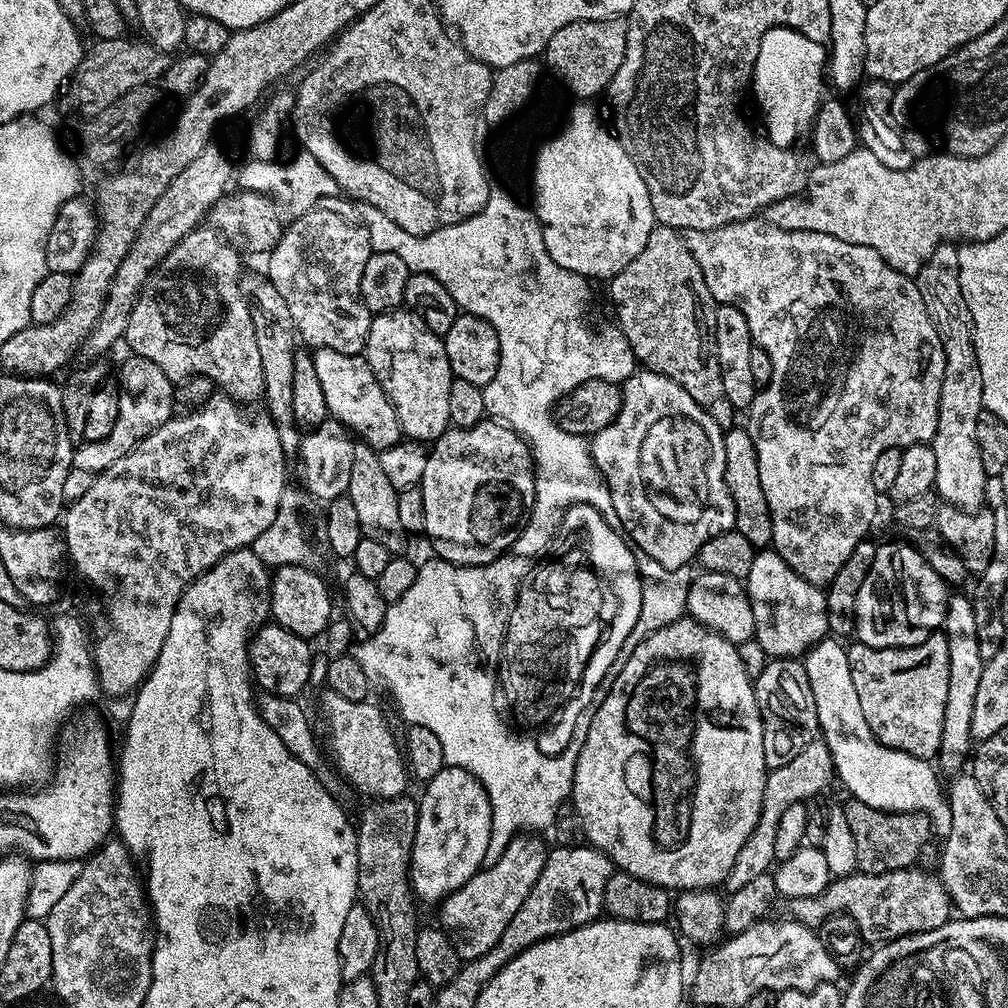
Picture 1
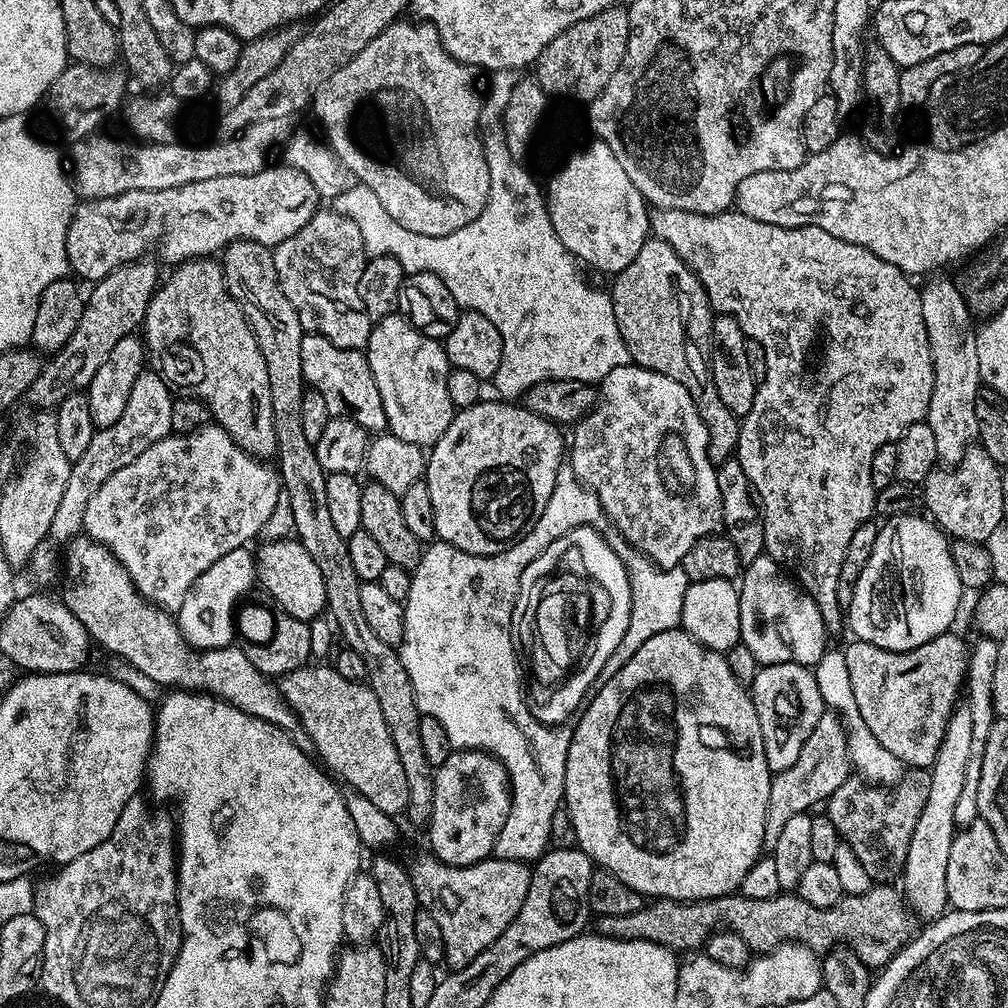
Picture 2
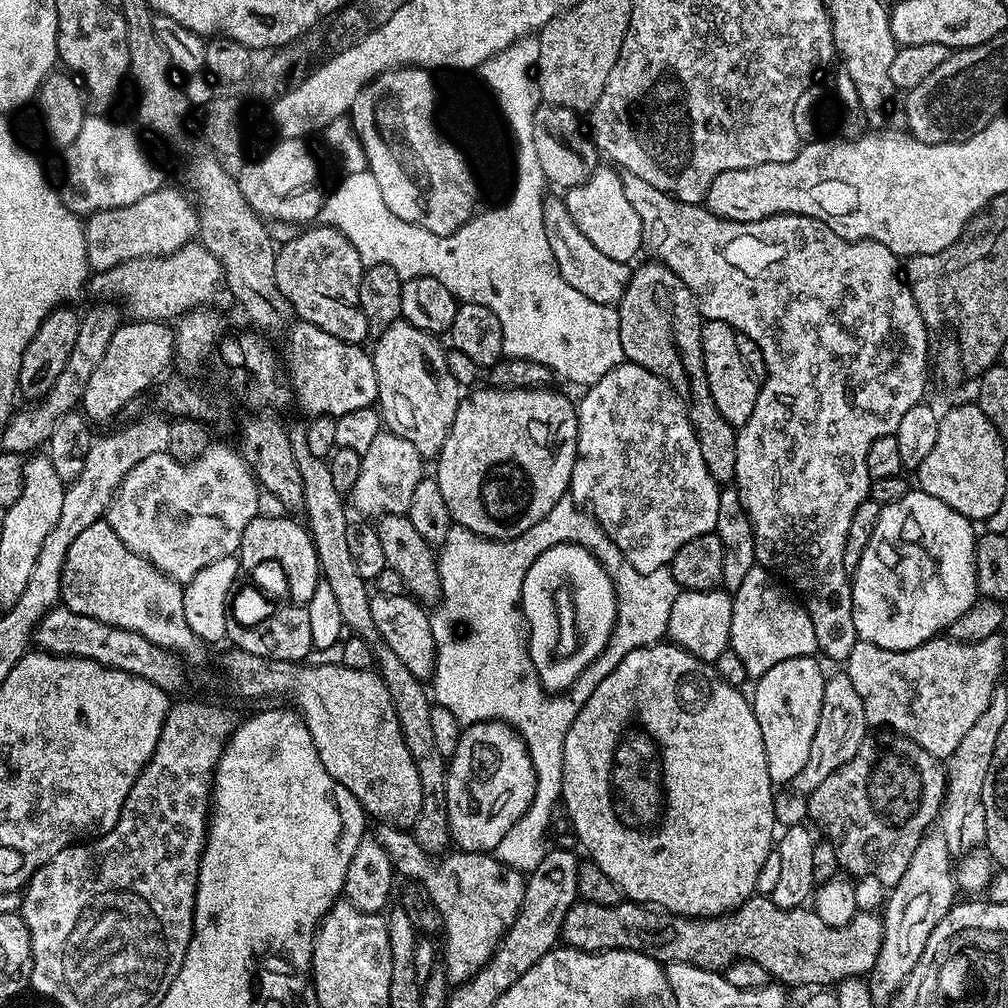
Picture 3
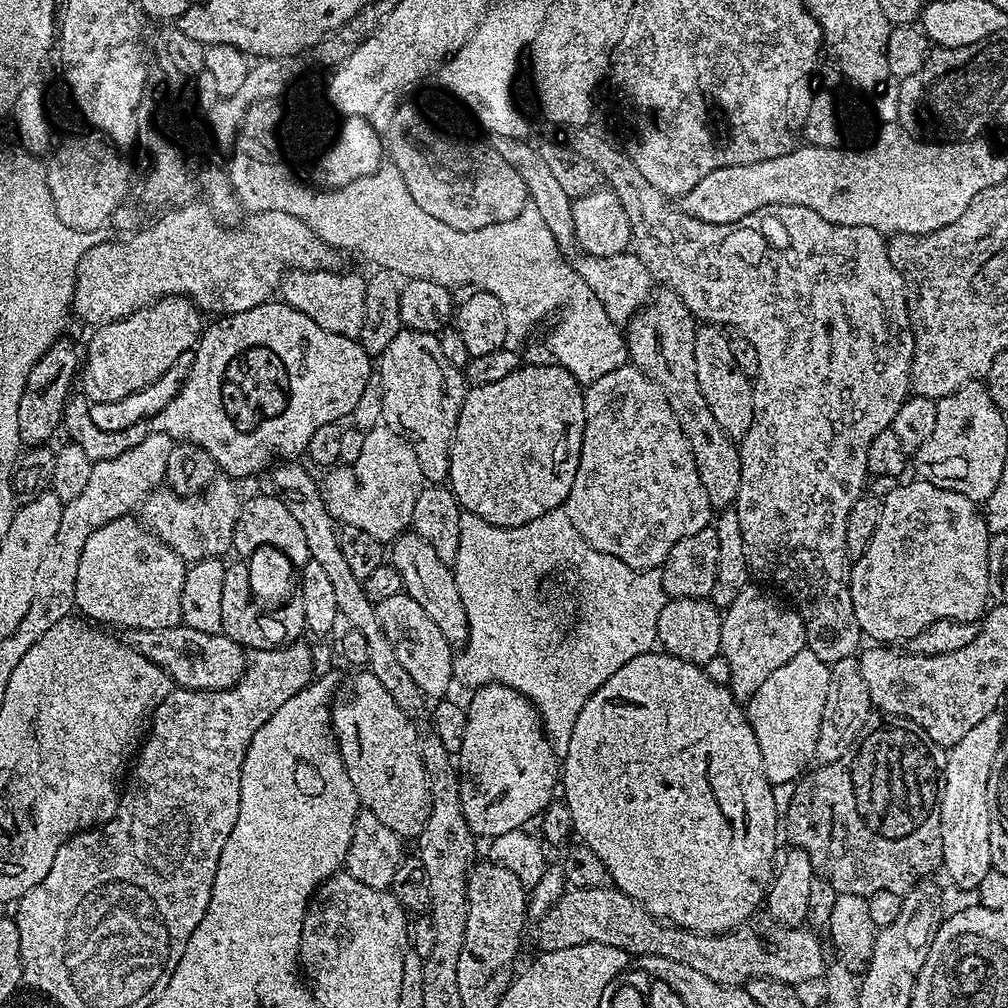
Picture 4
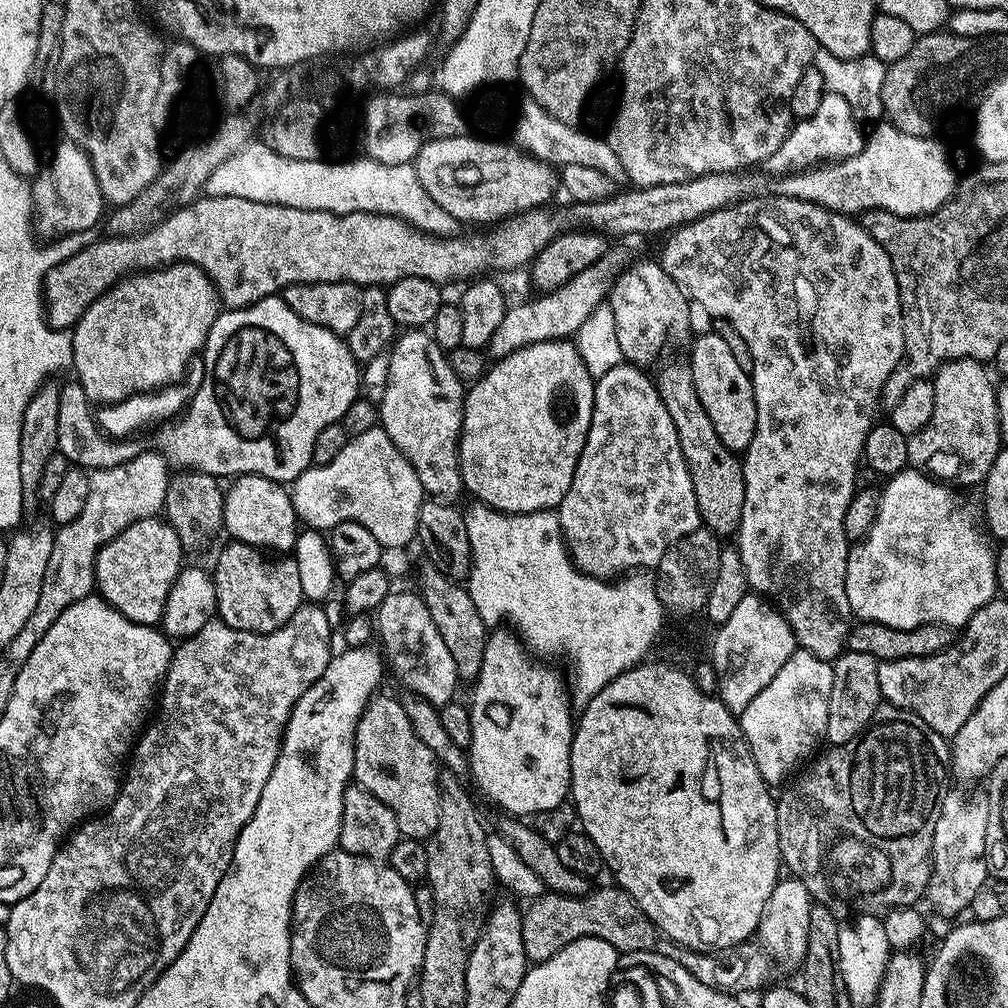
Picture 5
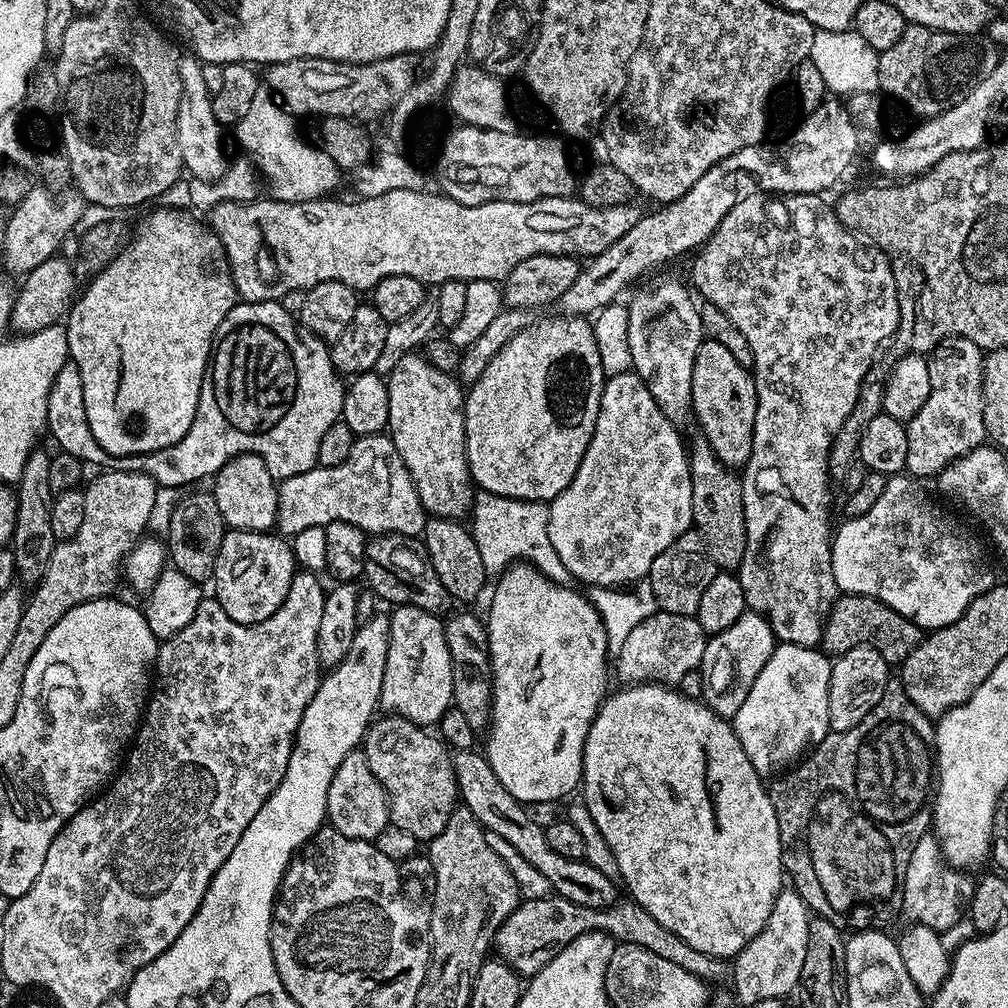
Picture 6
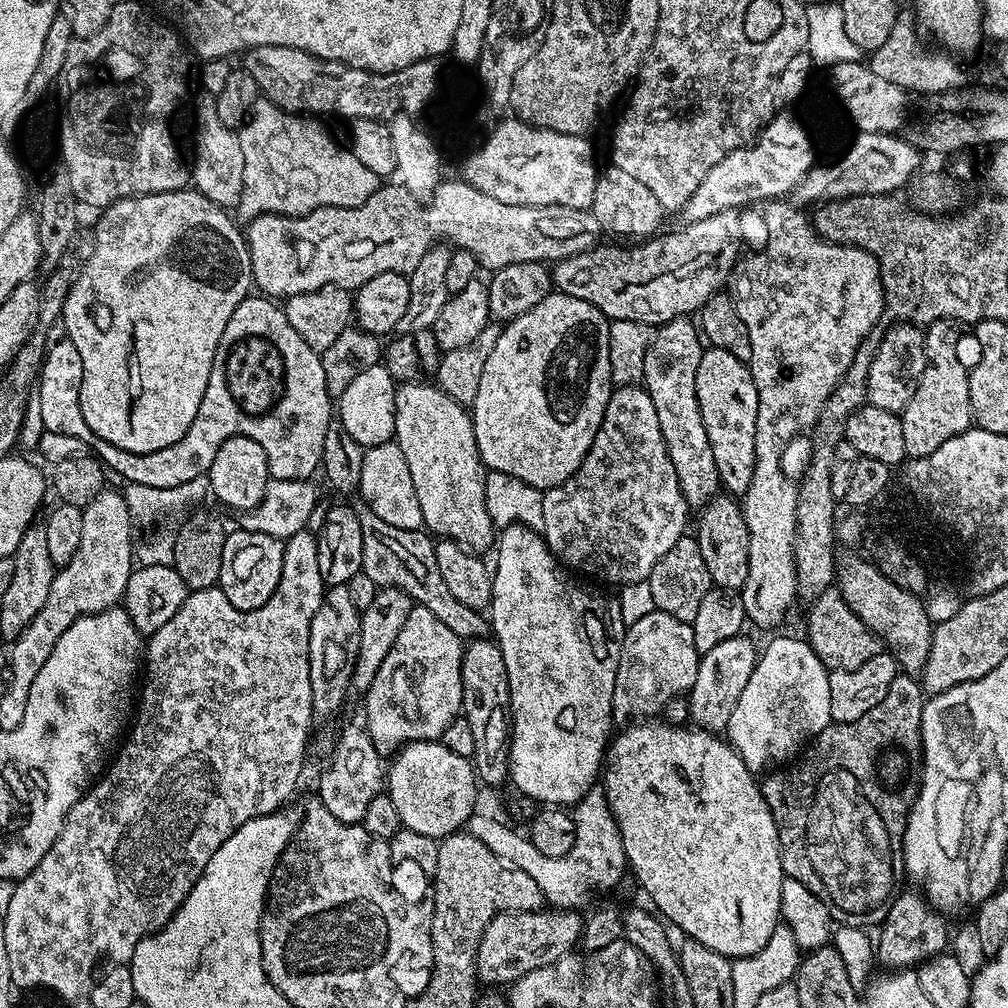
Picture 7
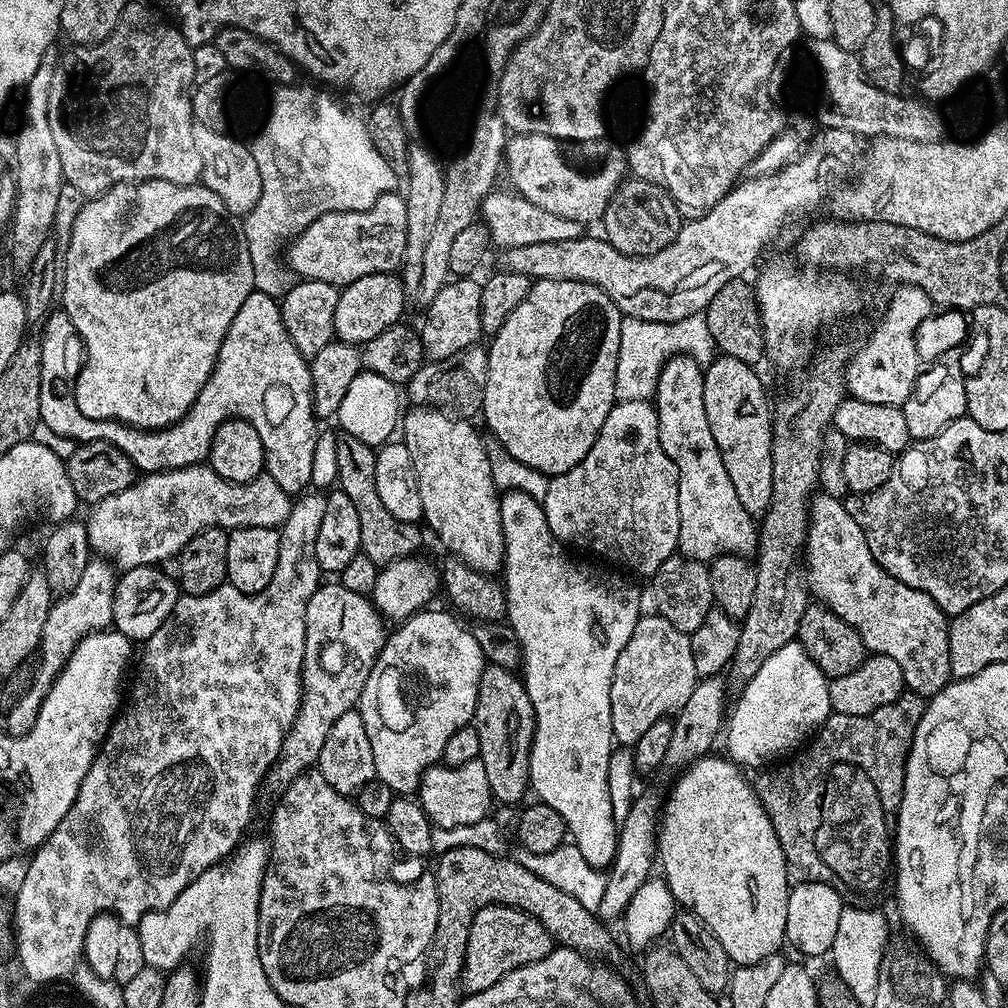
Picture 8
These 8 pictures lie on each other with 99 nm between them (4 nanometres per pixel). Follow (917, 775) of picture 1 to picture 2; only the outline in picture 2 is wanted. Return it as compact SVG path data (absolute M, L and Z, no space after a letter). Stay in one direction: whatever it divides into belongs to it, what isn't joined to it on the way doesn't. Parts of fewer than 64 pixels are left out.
M824 651L822 658L814 666L814 671L818 690L822 694L825 705L844 721L844 733L848 735L848 759L851 767L855 771L857 768L861 772L857 773L869 784L895 785L902 776L901 762L898 758L894 758L894 754L890 754L890 750L886 750L886 746L882 746L882 742L878 742L878 738L874 738L874 734L870 734L866 722L862 722L858 702L854 702L854 690L850 686L850 673L846 670L846 658L843 651L832 651Z

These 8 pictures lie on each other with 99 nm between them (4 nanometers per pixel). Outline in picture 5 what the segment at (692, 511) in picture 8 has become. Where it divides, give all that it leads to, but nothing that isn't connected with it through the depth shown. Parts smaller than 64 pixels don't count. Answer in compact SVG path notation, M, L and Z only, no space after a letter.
M655 259L627 265L612 284L608 303L614 313L614 328L624 360L637 367L647 367L656 359L672 334L686 337L692 324L691 301Z

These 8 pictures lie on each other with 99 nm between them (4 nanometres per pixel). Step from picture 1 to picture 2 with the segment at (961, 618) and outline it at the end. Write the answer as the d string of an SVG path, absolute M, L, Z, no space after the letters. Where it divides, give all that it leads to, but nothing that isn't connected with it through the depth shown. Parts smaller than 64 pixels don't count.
M957 706L952 712L950 722L946 722L946 734L942 734L942 746L938 748L938 758L934 758L932 767L928 772L928 793L926 806L922 806L922 814L914 826L914 838L910 838L910 850L906 850L906 862L902 873L902 891L905 901L917 917L924 922L931 922L938 916L943 916L949 907L946 894L946 862L950 862L950 846L956 837L958 826L954 822L954 806L958 806L958 798L962 794L962 786L966 786L966 770L970 766L973 756L972 747L972 720L970 710L966 706Z

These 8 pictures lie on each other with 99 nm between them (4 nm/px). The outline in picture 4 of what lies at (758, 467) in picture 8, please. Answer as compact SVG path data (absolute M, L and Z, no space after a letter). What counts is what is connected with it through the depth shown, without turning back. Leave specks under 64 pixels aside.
M701 323L696 329L694 338L694 362L698 366L698 386L710 405L718 426L726 430L733 440L743 440L754 422L754 398L752 397L753 381L744 373L742 366L734 362L734 353L730 350L727 331L723 327Z

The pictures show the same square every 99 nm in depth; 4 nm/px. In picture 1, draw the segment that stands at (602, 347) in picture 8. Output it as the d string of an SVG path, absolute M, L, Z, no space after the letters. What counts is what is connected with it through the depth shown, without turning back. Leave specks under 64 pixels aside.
M485 418L478 426L469 428L449 427L431 445L419 488L426 505L426 526L423 535L432 539L432 548L439 559L457 566L474 566L494 562L516 541L518 534L528 524L536 501L536 466L532 462L529 441L500 423Z

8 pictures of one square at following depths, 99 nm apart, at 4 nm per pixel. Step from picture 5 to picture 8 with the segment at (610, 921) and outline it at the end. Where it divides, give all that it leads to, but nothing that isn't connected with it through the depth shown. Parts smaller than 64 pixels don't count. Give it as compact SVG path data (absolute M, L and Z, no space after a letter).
M507 904L486 906L478 910L478 914L474 914L459 985L468 994L487 990L515 968L546 958L546 954L550 954L553 947L552 935L536 916L517 908L509 908Z

